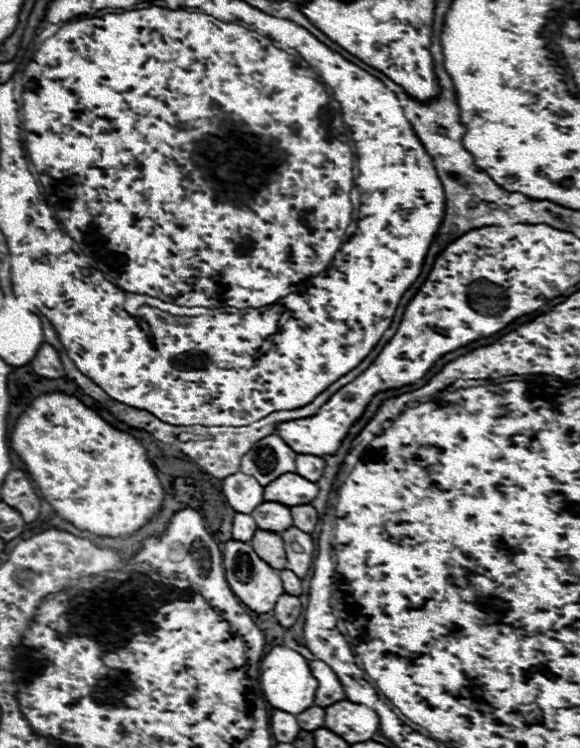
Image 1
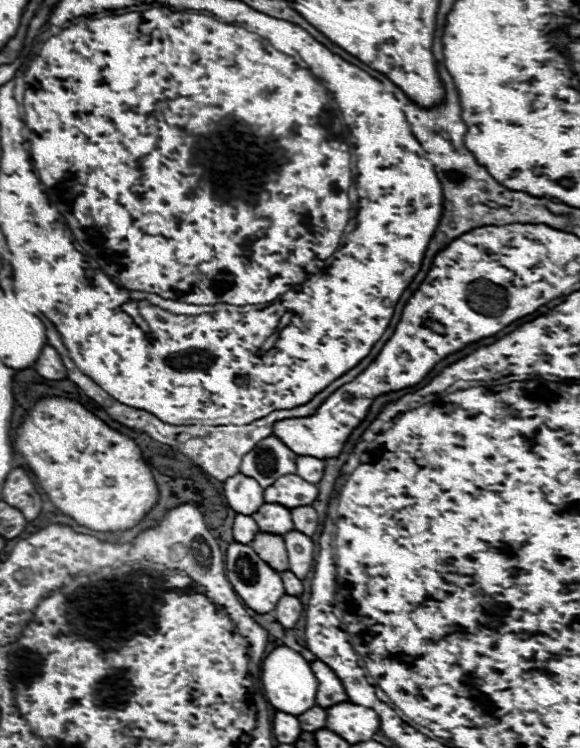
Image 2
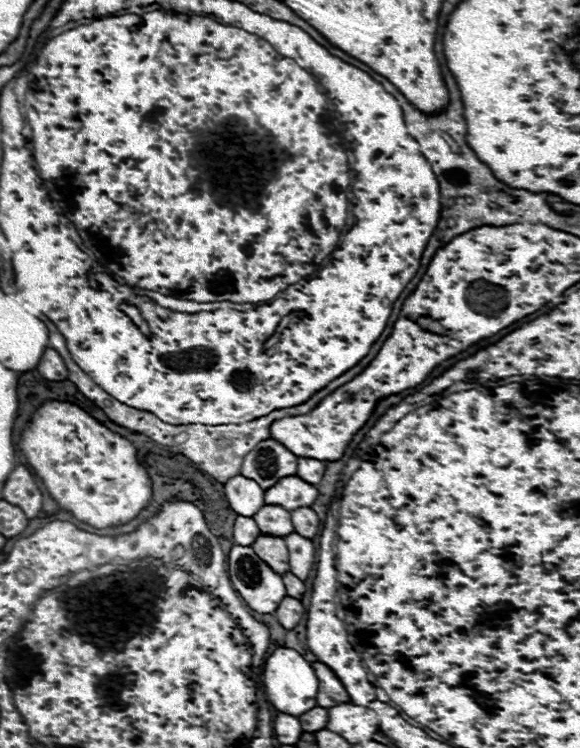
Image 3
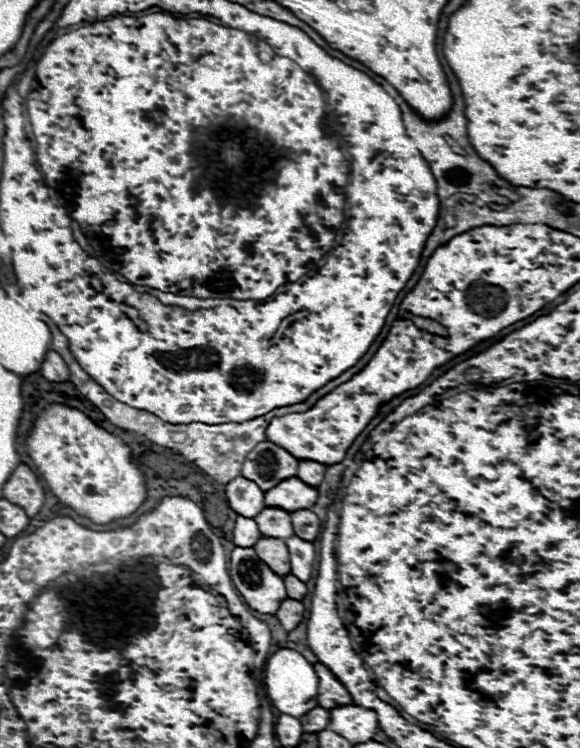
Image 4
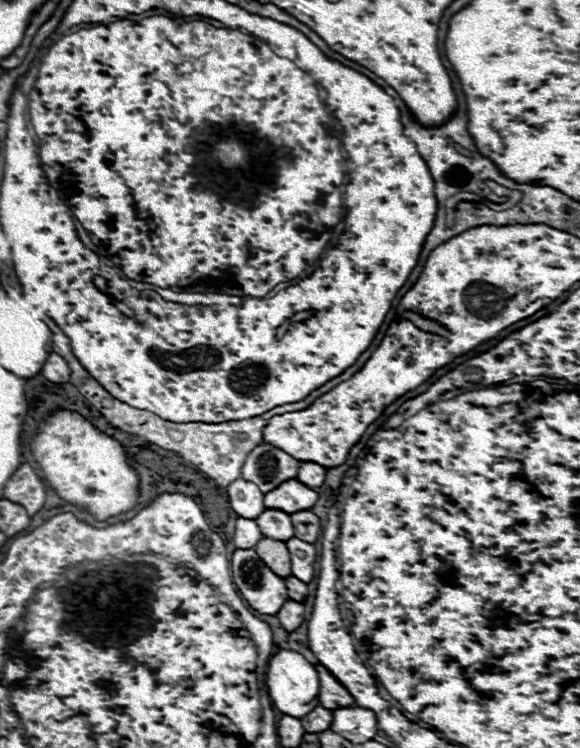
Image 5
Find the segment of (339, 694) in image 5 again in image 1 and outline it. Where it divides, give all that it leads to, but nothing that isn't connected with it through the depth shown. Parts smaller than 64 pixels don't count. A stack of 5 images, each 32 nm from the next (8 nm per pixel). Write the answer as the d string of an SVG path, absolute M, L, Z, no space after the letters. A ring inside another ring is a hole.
M312 660L310 662L310 672L318 680L318 690L316 690L316 698L314 698L314 702L318 706L328 708L328 706L332 706L340 700L346 700L342 684L336 678L336 674L330 670L330 666L322 664L322 660Z

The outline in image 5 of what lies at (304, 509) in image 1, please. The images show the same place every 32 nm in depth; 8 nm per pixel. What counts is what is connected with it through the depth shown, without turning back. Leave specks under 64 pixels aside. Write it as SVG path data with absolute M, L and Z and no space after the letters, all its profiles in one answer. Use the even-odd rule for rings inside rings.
M304 510L304 512L292 514L292 524L294 524L296 538L302 538L304 542L316 544L318 536L320 536L320 518L314 512Z

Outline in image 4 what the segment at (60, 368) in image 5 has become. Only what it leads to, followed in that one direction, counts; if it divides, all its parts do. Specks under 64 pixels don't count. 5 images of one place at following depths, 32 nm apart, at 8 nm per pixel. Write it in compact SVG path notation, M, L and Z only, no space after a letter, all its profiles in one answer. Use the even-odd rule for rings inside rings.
M48 350L46 358L44 358L42 366L40 366L40 374L50 382L66 382L70 378L70 370L68 370L66 362L54 350Z

